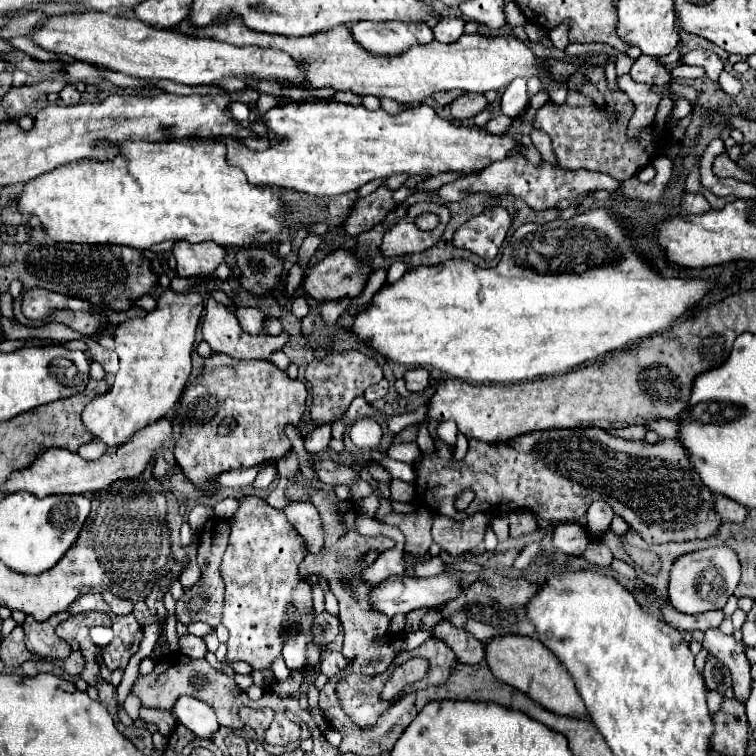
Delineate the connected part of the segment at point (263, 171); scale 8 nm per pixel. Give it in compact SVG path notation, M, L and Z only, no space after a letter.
M304 101L304 103L286 103L270 109L264 115L266 127L278 135L278 143L274 143L266 151L250 151L234 139L224 139L228 147L228 163L242 169L252 185L264 187L286 187L302 193L326 197L326 195L342 195L348 191L356 191L362 185L374 179L386 179L394 173L406 175L422 175L424 179L434 177L438 173L454 171L460 175L472 175L482 171L488 163L504 159L510 151L524 153L524 145L508 135L492 135L476 125L454 125L450 119L438 117L438 113L428 105L416 105L412 109L404 109L398 115L390 115L384 109L368 111L364 105L344 105L344 103L324 103L324 101Z

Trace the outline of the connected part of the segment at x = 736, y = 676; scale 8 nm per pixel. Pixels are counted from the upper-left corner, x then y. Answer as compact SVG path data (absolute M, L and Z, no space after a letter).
M708 629L702 645L710 651L710 655L720 659L730 669L730 675L734 679L734 699L746 703L752 691L752 677L744 647L732 635L724 635L720 629Z

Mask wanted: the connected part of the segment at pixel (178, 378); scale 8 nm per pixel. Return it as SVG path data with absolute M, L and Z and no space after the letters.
M164 274L159 277L159 284L164 287L164 293L156 309L144 319L126 319L116 327L114 341L120 357L116 381L108 393L92 399L82 411L84 427L106 447L128 443L138 429L164 417L182 395L190 377L190 355L204 301L196 291L172 291L170 280Z

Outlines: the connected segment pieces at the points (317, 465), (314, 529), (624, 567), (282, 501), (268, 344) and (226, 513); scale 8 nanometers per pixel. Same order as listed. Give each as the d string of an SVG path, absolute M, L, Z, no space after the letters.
M310 455L310 461L320 477L320 483L326 487L336 487L336 485L350 487L352 483L356 483L360 479L360 475L352 467L336 465L332 461L316 461L314 455Z
M292 501L284 509L288 521L298 529L298 533L313 553L320 551L320 541L324 541L322 521L318 509L310 501Z
M614 559L612 561L612 571L616 571L618 575L622 575L622 577L628 577L628 579L636 579L636 573L634 573L634 569L628 565L628 563L624 563L624 561L618 561L618 559Z
M280 483L272 493L270 493L270 497L266 499L270 505L278 505L278 509L284 509L288 503L290 503L290 499L284 495L284 483Z
M208 295L208 301L206 301L206 311L204 311L204 321L202 321L202 337L212 347L212 351L230 355L234 359L270 359L270 353L274 353L276 349L282 349L286 345L286 341L290 339L290 335L286 331L276 337L272 337L272 335L254 337L254 335L244 333L240 329L240 323L236 321L236 315L226 305L218 303L212 295Z
M228 497L228 499L222 499L222 501L218 501L214 505L214 515L222 517L222 519L228 519L228 517L232 517L236 513L236 509L238 509L238 501Z

